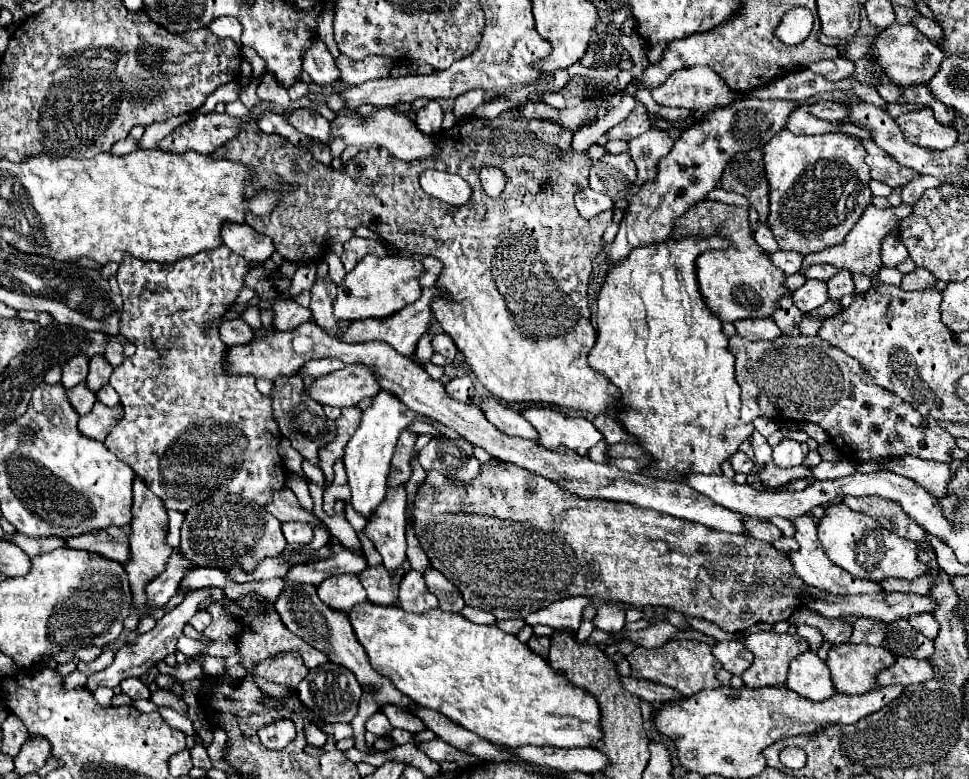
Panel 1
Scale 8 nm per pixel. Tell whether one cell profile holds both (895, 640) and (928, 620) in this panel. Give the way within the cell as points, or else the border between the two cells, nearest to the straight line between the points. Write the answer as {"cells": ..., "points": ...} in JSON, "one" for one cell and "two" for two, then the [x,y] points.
{"cells":"two","points":[[908,619],[908,622],[912,625],[912,628],[915,628],[921,635],[924,635],[926,638],[929,638],[930,640],[934,641]]}

